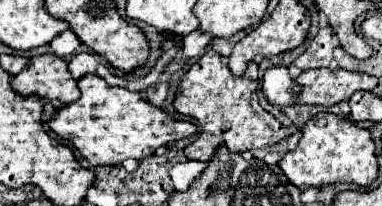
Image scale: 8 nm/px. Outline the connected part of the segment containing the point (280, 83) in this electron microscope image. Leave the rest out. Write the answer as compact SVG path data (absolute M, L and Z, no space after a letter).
M271 67L263 75L263 95L271 105L285 107L285 105L295 105L297 95L293 95L295 81L289 75L287 67Z

